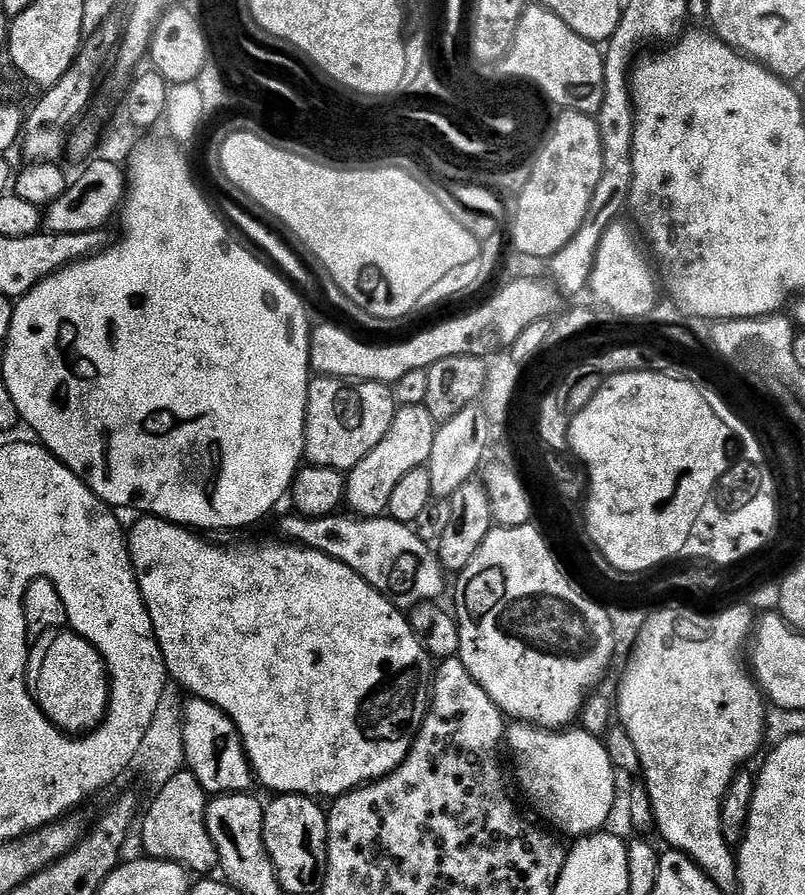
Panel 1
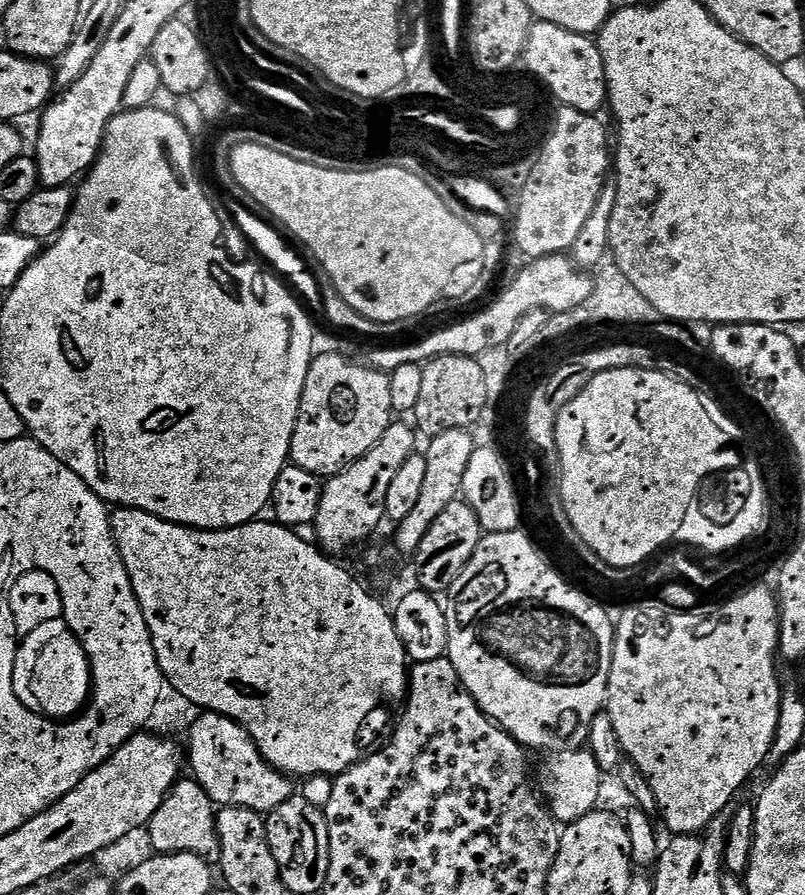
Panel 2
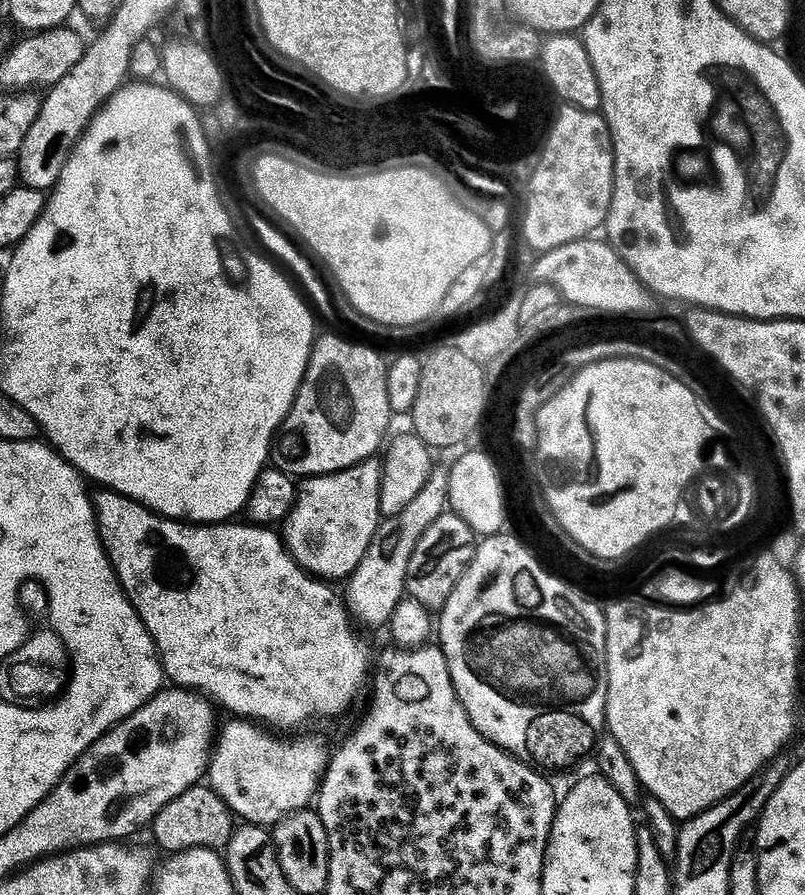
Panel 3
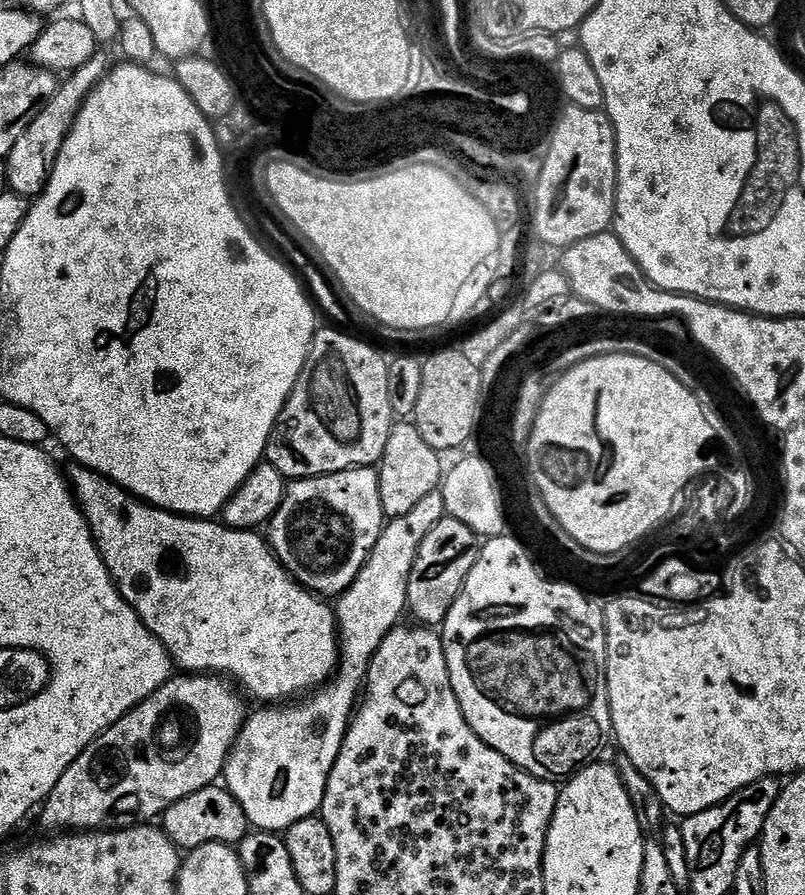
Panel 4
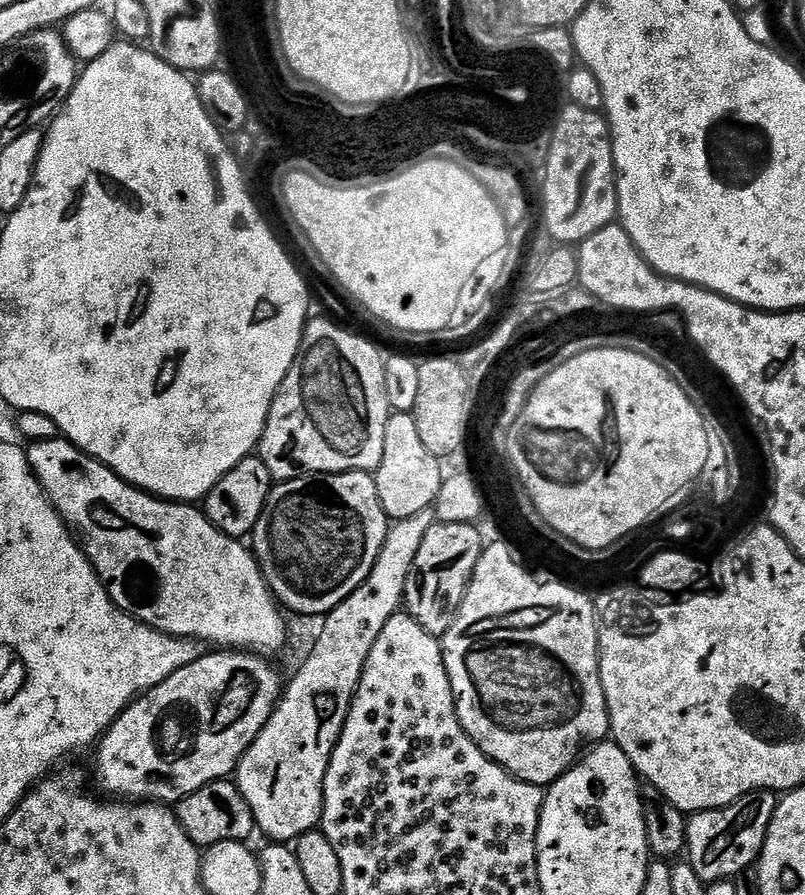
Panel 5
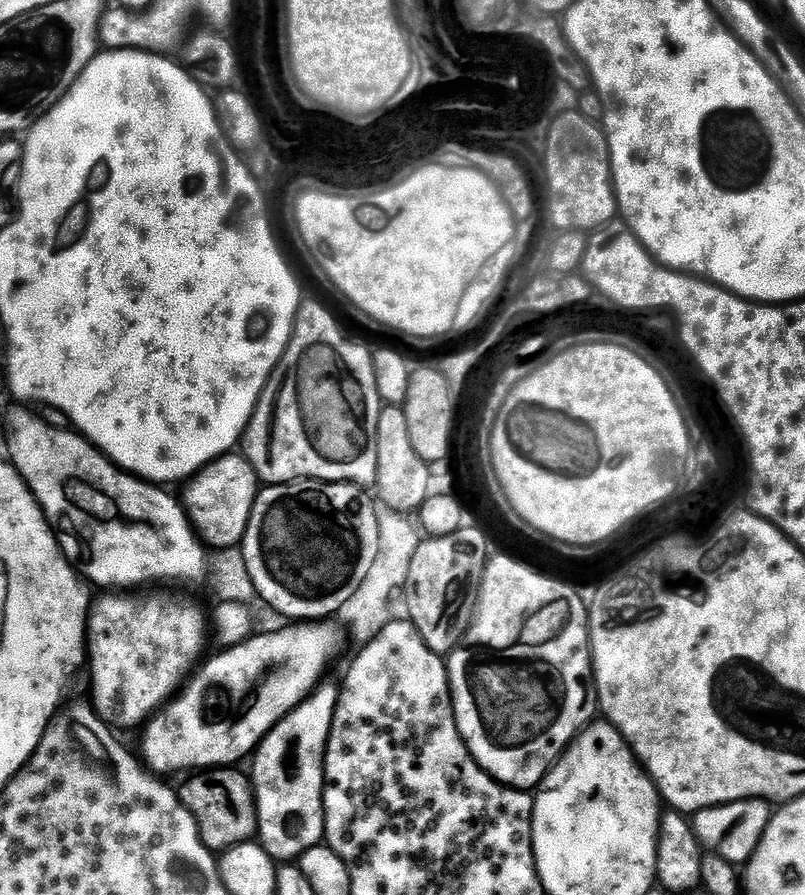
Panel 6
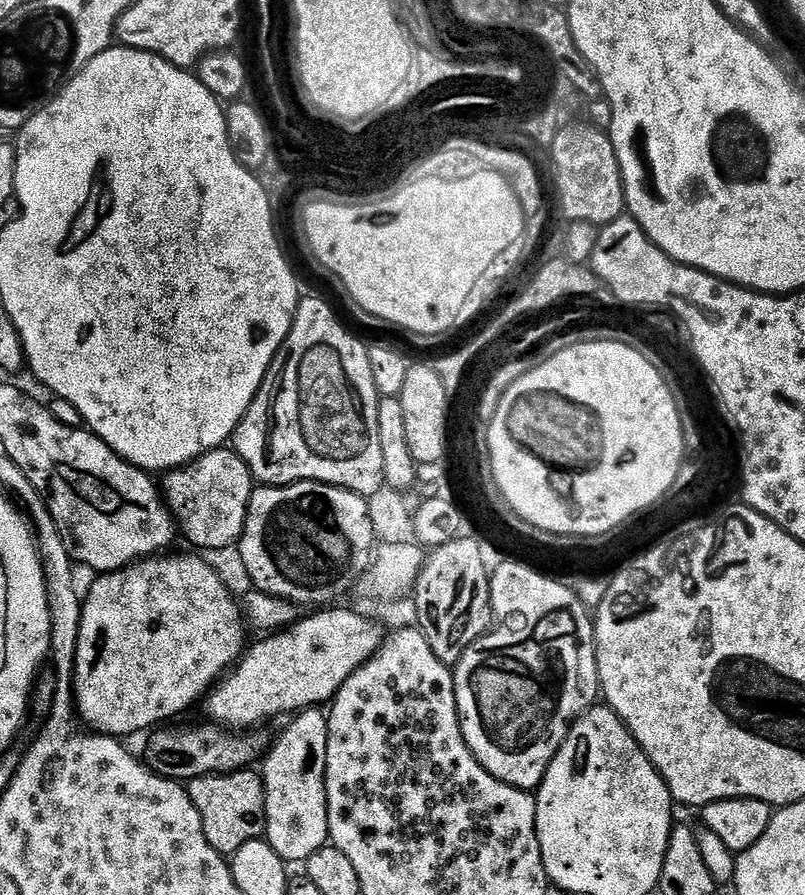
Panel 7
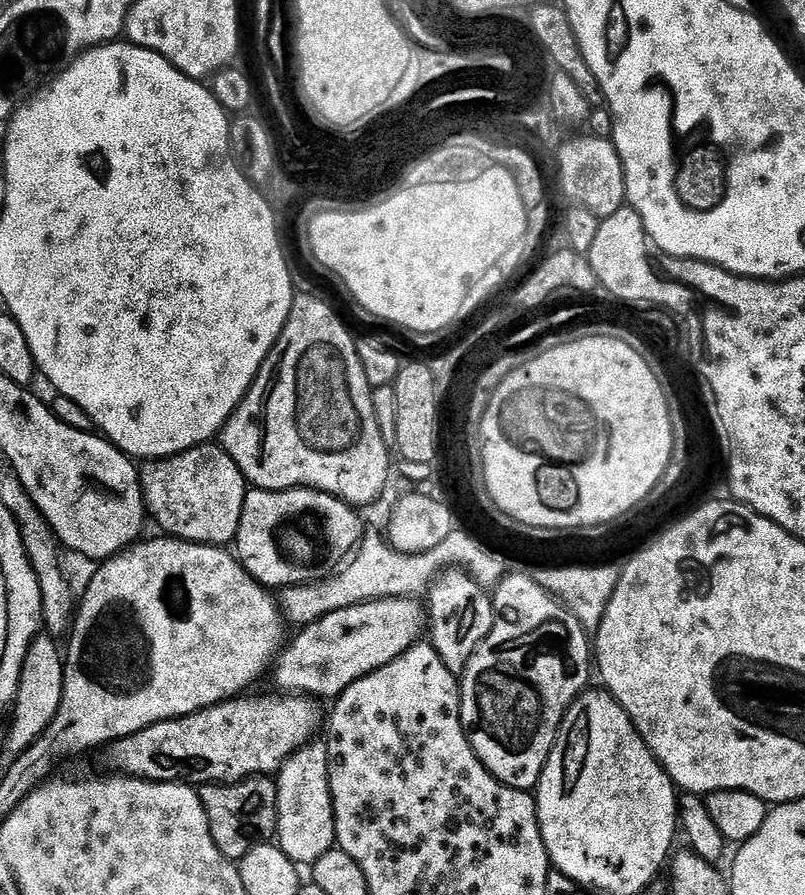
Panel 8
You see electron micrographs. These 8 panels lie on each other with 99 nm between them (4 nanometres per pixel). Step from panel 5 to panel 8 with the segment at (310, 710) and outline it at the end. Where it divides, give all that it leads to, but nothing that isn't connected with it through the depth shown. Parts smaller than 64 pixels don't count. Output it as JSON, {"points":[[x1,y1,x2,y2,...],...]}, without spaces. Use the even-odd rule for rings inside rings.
{"points":[[316,738,284,761,276,782,275,839,297,866,311,866,336,844,336,819,328,781,328,746]]}

